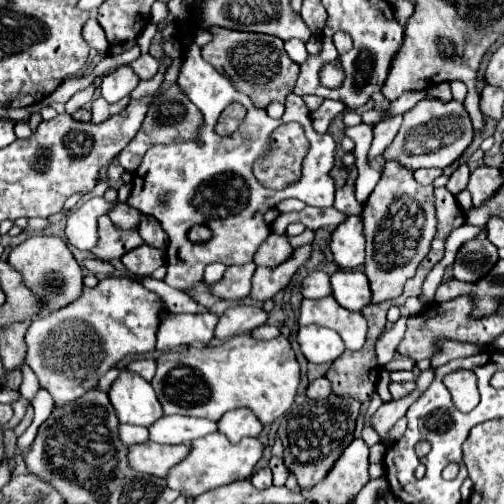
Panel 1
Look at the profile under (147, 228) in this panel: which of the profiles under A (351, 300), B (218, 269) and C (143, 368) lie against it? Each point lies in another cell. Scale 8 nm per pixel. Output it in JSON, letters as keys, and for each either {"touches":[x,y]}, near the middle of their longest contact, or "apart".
{"A":"apart","B":"apart","C":"apart"}

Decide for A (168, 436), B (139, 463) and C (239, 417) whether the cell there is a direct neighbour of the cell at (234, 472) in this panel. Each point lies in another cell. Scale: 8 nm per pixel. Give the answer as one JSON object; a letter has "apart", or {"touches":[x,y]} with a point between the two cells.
{"A":{"touches":[203,436]},"B":{"touches":[181,462]},"C":{"touches":[232,441]}}

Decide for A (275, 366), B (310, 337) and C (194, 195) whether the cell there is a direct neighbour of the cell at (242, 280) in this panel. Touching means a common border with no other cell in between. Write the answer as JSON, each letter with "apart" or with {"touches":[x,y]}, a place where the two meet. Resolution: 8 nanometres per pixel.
{"A":"apart","B":"apart","C":{"touches":[239,264]}}

